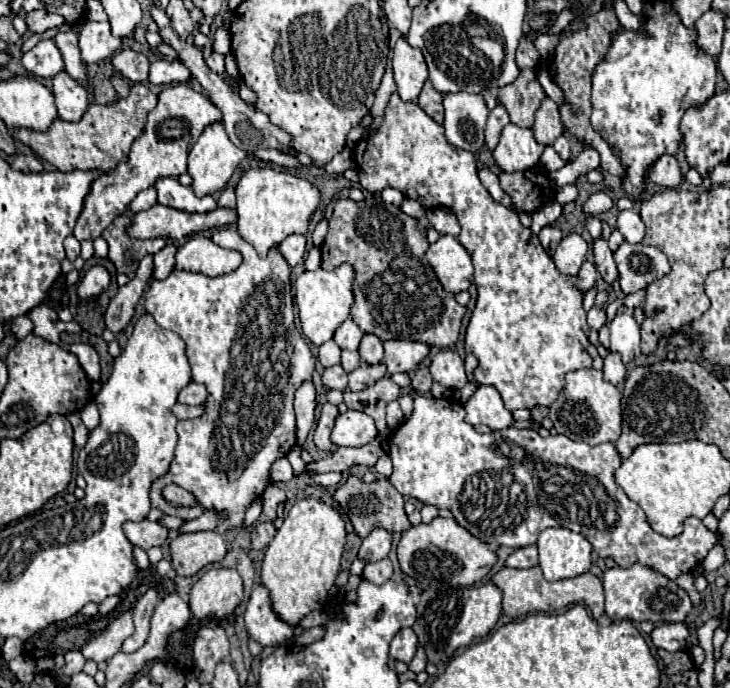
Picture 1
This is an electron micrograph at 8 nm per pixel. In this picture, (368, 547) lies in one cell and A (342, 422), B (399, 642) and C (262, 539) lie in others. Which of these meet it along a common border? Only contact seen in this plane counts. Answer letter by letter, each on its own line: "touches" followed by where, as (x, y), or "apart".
A: apart
B: apart
C: apart

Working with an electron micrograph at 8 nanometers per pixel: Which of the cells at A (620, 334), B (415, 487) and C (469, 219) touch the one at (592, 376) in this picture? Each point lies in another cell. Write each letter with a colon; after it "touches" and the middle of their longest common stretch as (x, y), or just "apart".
A: apart
B: touches (584, 441)
C: touches (565, 381)

